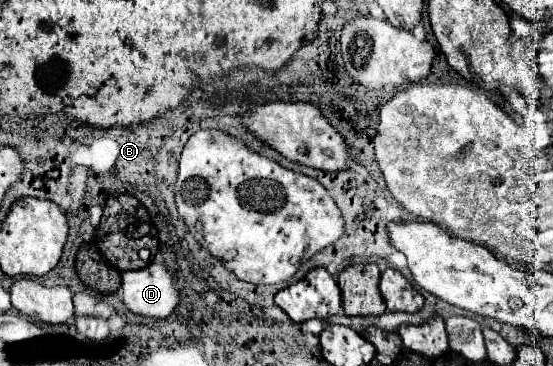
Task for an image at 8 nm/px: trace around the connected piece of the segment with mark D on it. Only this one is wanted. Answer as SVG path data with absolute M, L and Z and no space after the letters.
M150 263L138 271L124 271L120 295L132 313L154 319L166 319L178 305L174 277L162 263Z

